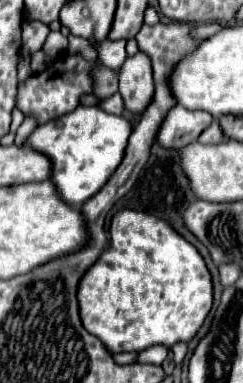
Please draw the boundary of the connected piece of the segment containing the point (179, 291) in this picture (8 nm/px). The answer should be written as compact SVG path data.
M120 210L112 218L108 250L102 252L80 280L80 318L84 328L98 336L110 352L140 352L156 344L172 348L178 342L190 342L200 332L214 302L212 292L212 274L206 262L184 236L162 218L136 210Z

